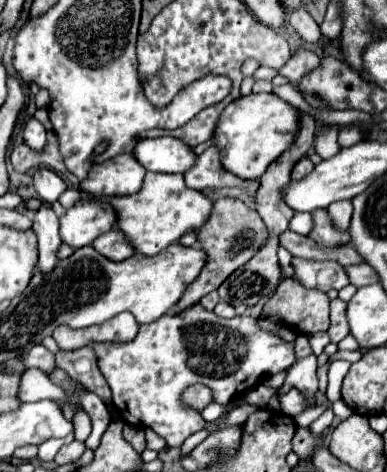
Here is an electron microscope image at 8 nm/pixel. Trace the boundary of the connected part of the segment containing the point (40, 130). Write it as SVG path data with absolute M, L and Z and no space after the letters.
M30 118L24 124L24 142L36 152L40 152L44 148L44 144L46 144L46 130L36 118Z

